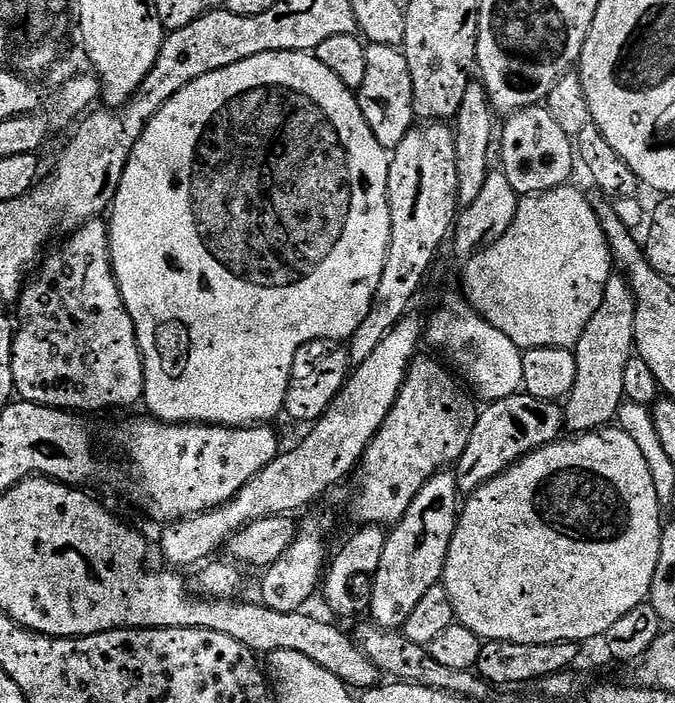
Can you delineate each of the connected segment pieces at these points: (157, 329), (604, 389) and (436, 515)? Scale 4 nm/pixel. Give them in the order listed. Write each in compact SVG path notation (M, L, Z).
M263 52L263 53L262 53L262 54L258 54L258 55L257 55L257 56L255 56L255 57L254 57L254 58L246 58L246 59L245 59L245 60L243 60L243 61L242 61L242 62L238 62L238 63L237 63L237 64L235 64L235 65L234 65L234 66L226 66L226 67L225 67L225 68L223 68L223 69L222 69L222 70L214 70L214 71L213 71L213 72L211 72L211 73L210 73L210 74L202 74L202 78L198 78L198 79L197 79L197 80L195 80L195 81L194 81L194 82L190 82L190 83L189 83L189 84L188 84L188 85L187 85L187 86L186 86L186 87L185 87L185 88L183 88L183 89L182 89L182 90L178 90L178 94L174 94L174 96L173 96L173 97L170 97L170 98L169 98L169 100L168 100L168 101L167 101L167 102L165 102L165 104L164 104L164 105L162 105L162 106L161 106L161 108L160 108L160 109L159 109L159 110L158 110L158 112L157 112L157 113L156 113L156 114L154 114L154 115L153 115L153 117L152 117L152 118L151 118L151 119L150 119L150 122L149 122L149 124L148 124L148 125L147 125L147 126L146 126L146 128L145 128L145 129L144 129L144 131L143 131L143 132L142 132L142 136L141 136L141 137L140 137L140 138L138 138L138 142L137 142L137 145L136 145L136 146L134 146L134 148L133 148L133 152L132 152L132 153L131 153L131 154L130 154L130 156L129 156L129 161L128 161L128 162L126 162L126 168L125 168L125 173L124 173L124 174L122 174L122 180L121 180L121 184L120 184L120 185L119 185L119 186L118 186L118 190L117 190L117 194L116 194L116 196L115 196L115 197L114 197L114 198L113 198L113 200L112 200L112 205L111 205L111 207L110 207L110 211L109 211L109 212L108 212L108 213L107 213L107 216L106 216L106 223L107 223L107 225L108 225L108 249L109 249L109 250L110 250L110 254L111 254L111 255L112 255L112 273L114 273L114 274L115 274L115 275L116 275L116 285L117 285L117 286L118 286L118 290L119 290L119 291L120 291L120 297L121 297L121 298L122 298L122 302L123 302L123 303L124 303L124 305L125 305L125 306L126 306L126 310L127 310L127 311L128 311L128 313L129 313L129 314L130 314L130 318L131 318L131 319L132 319L132 321L133 321L133 322L134 322L134 330L135 330L135 331L136 331L136 342L137 342L137 344L138 344L138 346L139 346L139 347L140 347L140 354L141 354L141 356L142 356L142 362L143 362L143 363L144 363L144 398L143 398L143 401L142 401L142 404L143 404L143 407L145 407L145 406L146 406L146 407L148 407L148 408L149 408L149 410L150 410L150 411L152 411L152 412L149 412L149 413L151 413L151 415L152 415L152 416L153 416L153 417L155 417L155 419L157 419L157 420L159 420L159 421L161 421L161 422L163 422L163 423L165 423L165 424L170 424L170 425L174 425L174 424L205 424L205 425L211 425L211 426L256 426L256 425L259 425L259 424L260 424L260 423L261 423L261 422L272 422L272 419L274 419L274 418L275 418L275 416L276 416L276 415L278 415L278 414L279 414L279 415L281 415L281 413L283 413L283 412L284 412L284 399L285 399L285 398L286 398L286 394L287 394L287 393L288 393L288 380L289 380L289 379L290 379L290 378L291 378L291 377L292 377L292 363L293 363L293 362L294 362L294 358L295 358L295 357L296 357L296 355L297 355L297 354L298 354L298 350L299 350L299 349L300 349L300 348L301 348L301 347L302 347L302 346L306 346L306 345L307 345L307 344L309 344L309 343L310 343L310 342L314 342L314 341L315 341L315 340L326 340L326 341L329 341L329 342L344 342L344 341L347 341L347 340L348 340L348 339L349 339L349 338L351 338L351 337L352 337L352 336L353 336L353 335L354 335L354 333L356 333L356 331L357 331L357 330L358 330L358 326L362 326L362 322L363 322L363 321L364 321L364 319L365 319L365 318L366 318L366 314L370 314L370 306L371 306L371 305L372 305L372 304L373 304L373 303L374 303L374 301L375 301L375 300L376 300L376 291L377 291L377 290L378 290L378 282L382 282L382 270L383 270L383 269L384 269L384 267L385 267L385 266L386 266L386 254L387 254L387 253L388 253L388 247L389 247L389 246L390 246L390 214L389 214L389 213L388 213L388 202L387 202L387 180L386 180L386 179L385 179L385 178L384 178L384 176L383 176L383 175L384 175L384 169L385 169L385 168L387 168L387 166L388 166L388 165L389 165L389 163L390 163L390 156L389 156L389 153L388 153L388 152L387 152L387 151L385 151L385 150L384 150L384 148L383 148L383 147L382 147L382 146L380 146L380 145L379 145L379 142L378 142L378 140L376 140L376 138L375 138L375 136L374 136L374 134L373 134L373 133L372 133L372 132L371 132L371 128L370 128L370 127L369 127L369 126L368 126L368 124L367 124L367 121L366 121L366 120L365 120L365 118L364 118L364 116L363 116L363 112L362 112L362 110L361 110L361 109L360 109L360 106L359 106L359 102L358 102L358 100L357 100L357 97L356 97L356 96L355 96L355 95L354 95L354 92L353 92L353 89L350 89L350 88L348 88L348 87L347 87L347 86L346 86L346 85L345 85L345 84L343 84L343 83L342 83L342 81L341 81L341 80L340 80L340 79L339 79L339 78L338 78L338 76L337 76L337 75L336 75L336 74L334 74L334 73L333 73L333 72L331 72L331 71L330 71L330 70L326 70L326 66L322 66L322 62L318 62L318 58L317 58L317 57L316 57L316 55L315 55L315 54L313 54L313 53L312 53L312 52Z
M613 274L606 282L602 302L590 318L586 330L574 349L576 377L572 392L562 408L562 420L572 434L592 434L603 429L616 416L620 403L625 403L624 367L634 356L636 338L636 299L623 275Z
M448 470L436 473L424 483L414 502L410 502L410 510L389 531L392 533L388 541L379 549L378 571L372 577L370 616L377 628L403 629L410 614L414 614L414 606L422 602L422 594L441 583L450 538L458 519L456 496L455 475Z

